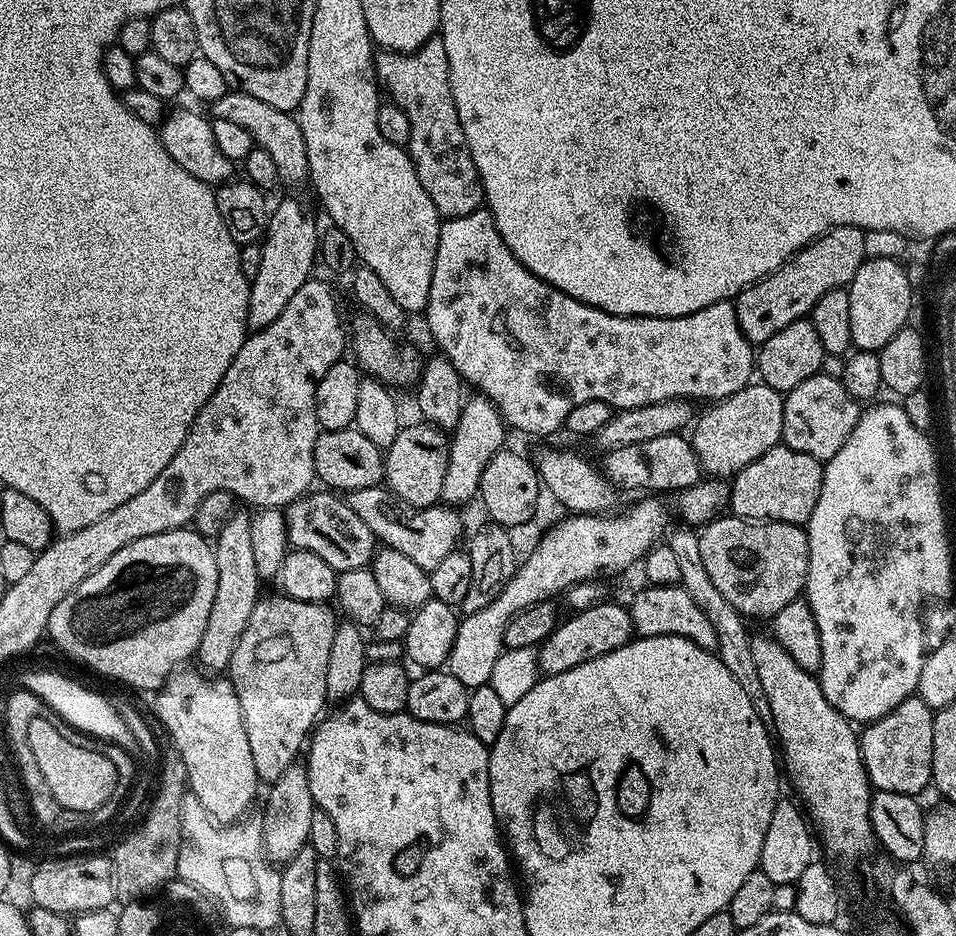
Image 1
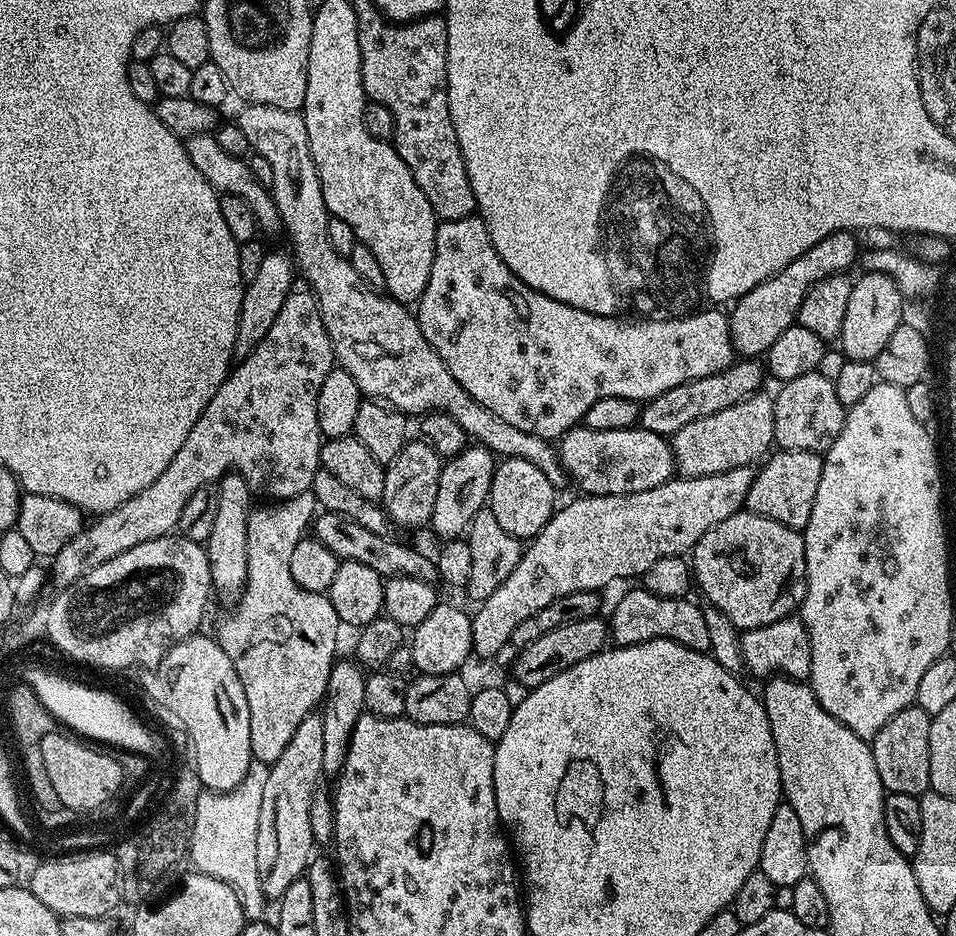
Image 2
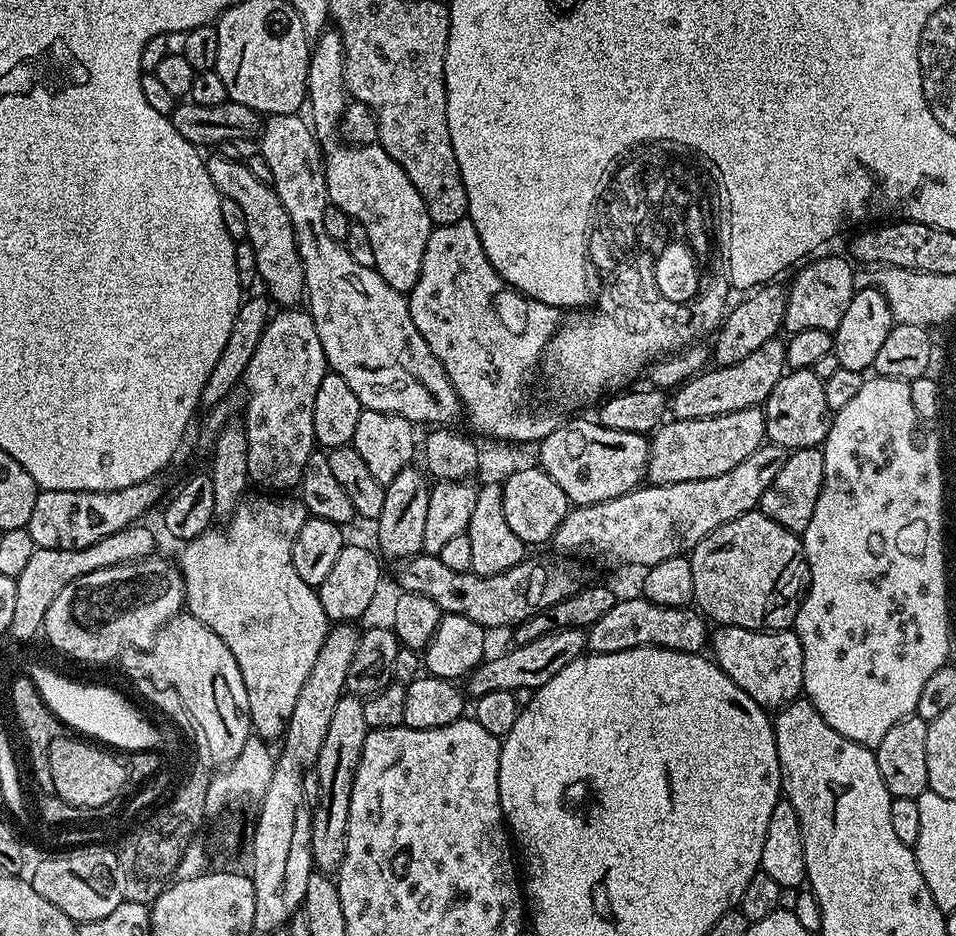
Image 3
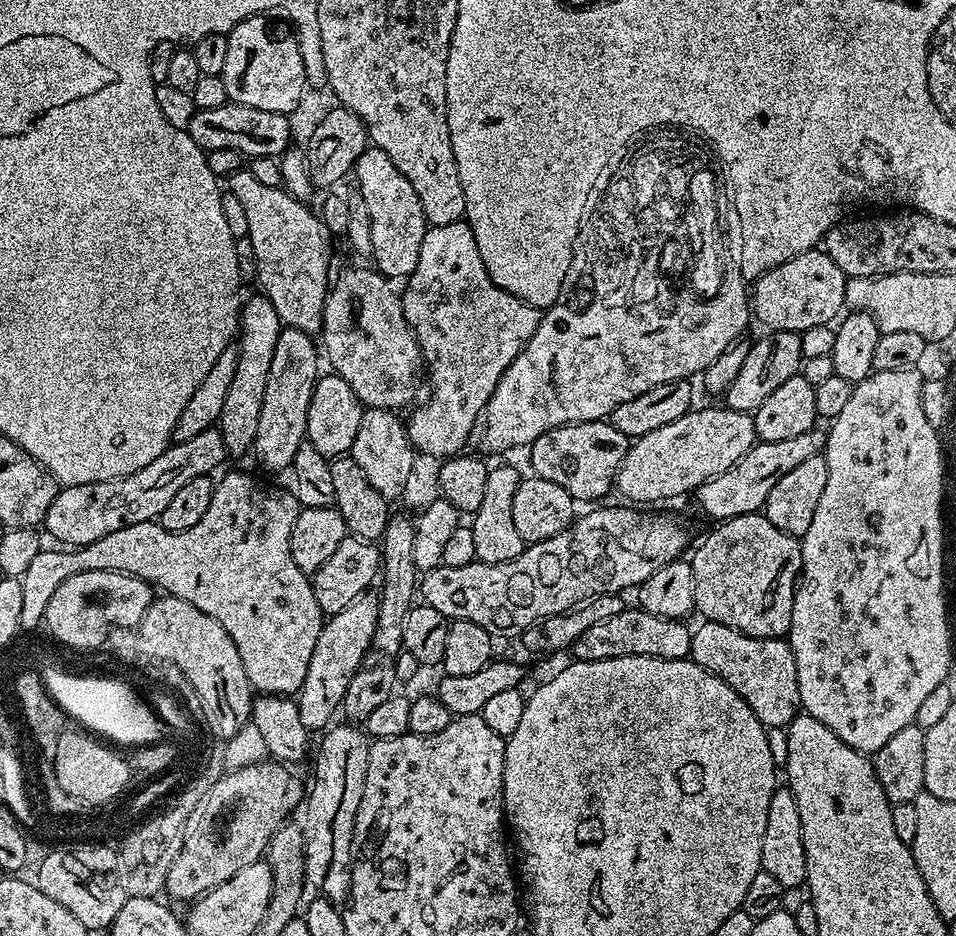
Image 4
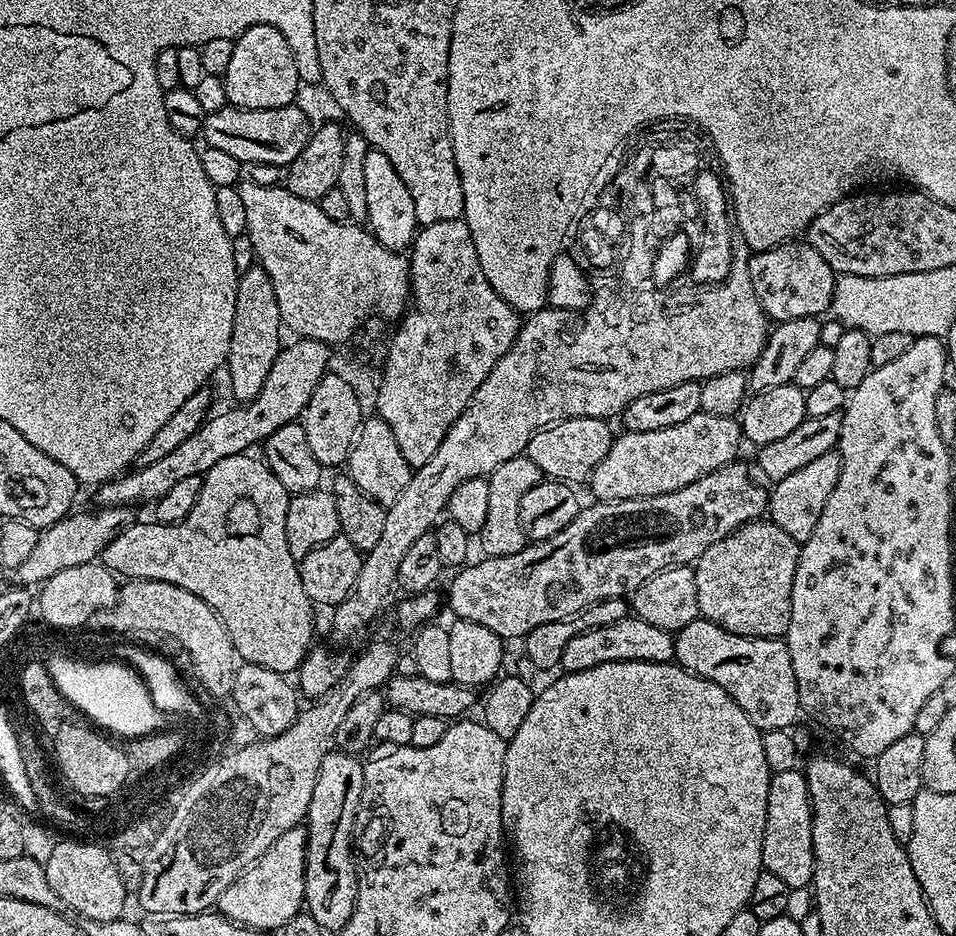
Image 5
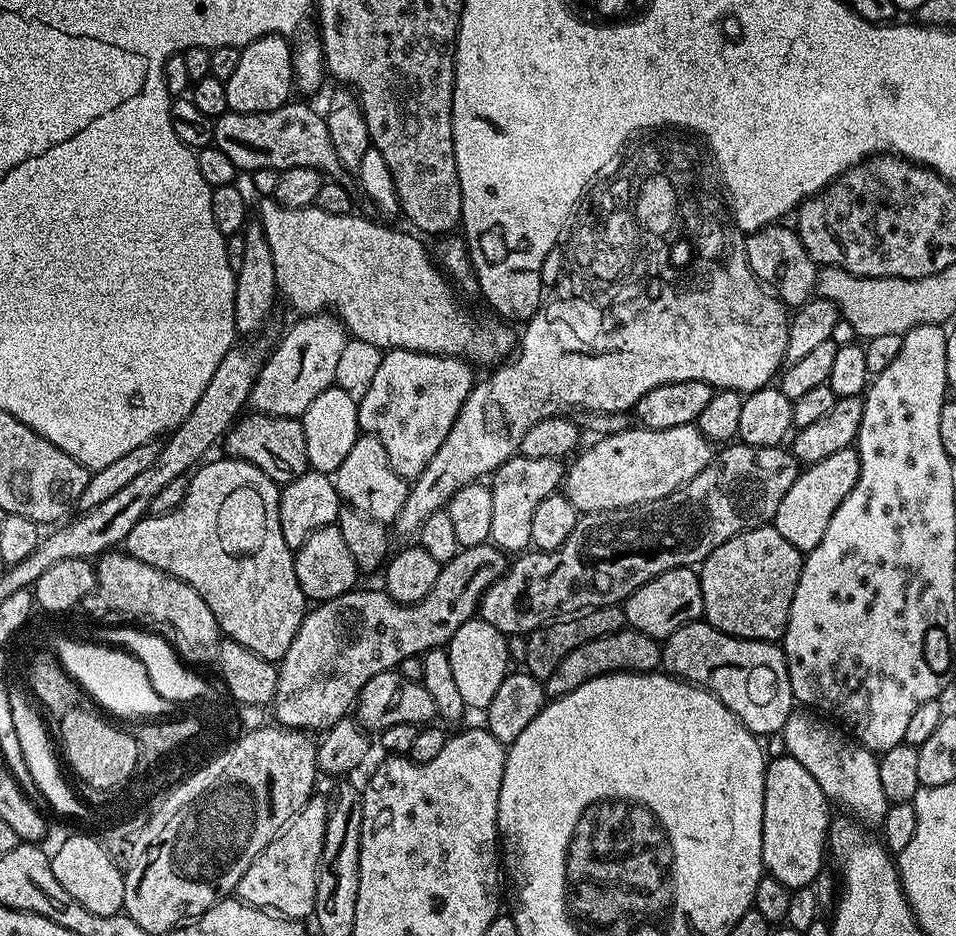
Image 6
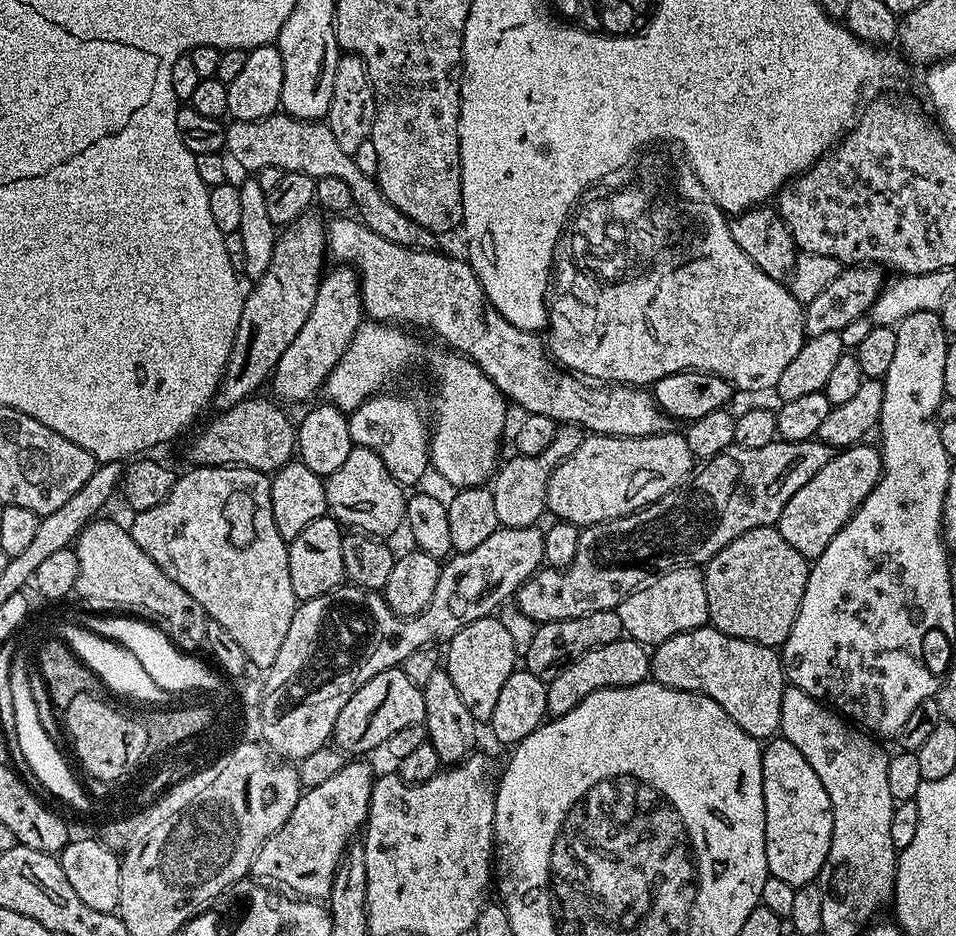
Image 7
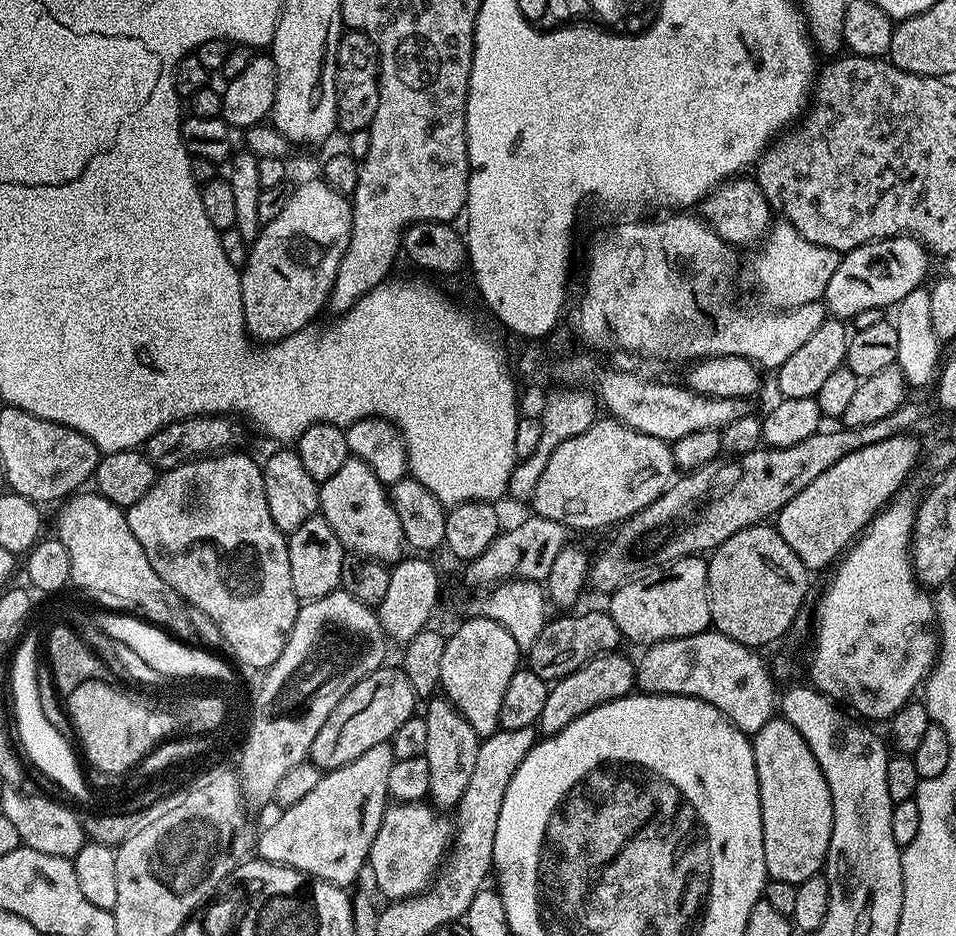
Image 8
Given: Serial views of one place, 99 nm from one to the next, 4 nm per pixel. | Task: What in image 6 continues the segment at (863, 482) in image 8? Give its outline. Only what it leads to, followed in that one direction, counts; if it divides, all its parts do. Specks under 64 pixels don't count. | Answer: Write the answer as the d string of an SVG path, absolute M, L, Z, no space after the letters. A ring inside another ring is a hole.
M855 447L838 450L838 454L830 454L830 458L822 458L822 462L807 465L794 482L794 486L790 486L790 490L786 490L786 498L782 498L782 502L778 502L778 510L774 514L771 527L776 528L778 534L782 534L782 538L786 538L786 542L790 542L790 546L797 548L801 554L814 550L814 546L818 546L818 542L822 542L822 534L826 534L826 526L830 526L830 518L834 518L834 510L838 510L838 506L842 506L846 494L850 494L859 473L860 459L856 456Z

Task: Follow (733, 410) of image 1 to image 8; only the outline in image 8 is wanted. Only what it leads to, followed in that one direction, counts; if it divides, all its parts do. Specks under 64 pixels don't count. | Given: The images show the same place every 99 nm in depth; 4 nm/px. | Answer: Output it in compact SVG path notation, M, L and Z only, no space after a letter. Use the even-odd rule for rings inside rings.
M597 418L590 426L590 430L585 430L583 434L578 434L578 438L570 438L550 454L550 462L546 462L546 470L542 470L542 478L538 478L538 486L534 486L534 494L530 501L531 511L542 518L550 518L550 522L562 522L565 530L572 528L604 528L607 524L611 526L619 525L628 519L635 512L641 512L646 506L650 506L659 496L671 486L672 481L677 479L678 469L672 458L672 444L666 440L650 438L646 434L636 432L633 428L628 428L625 424L618 423L611 418Z

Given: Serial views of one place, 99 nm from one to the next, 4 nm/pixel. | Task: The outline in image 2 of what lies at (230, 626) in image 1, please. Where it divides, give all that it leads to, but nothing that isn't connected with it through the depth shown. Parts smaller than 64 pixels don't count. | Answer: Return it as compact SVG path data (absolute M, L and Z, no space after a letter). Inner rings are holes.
M234 471L220 477L216 493L218 511L214 517L214 527L210 529L210 538L206 541L210 578L217 597L220 595L224 600L235 602L244 593L248 582L248 516L254 507L254 493Z

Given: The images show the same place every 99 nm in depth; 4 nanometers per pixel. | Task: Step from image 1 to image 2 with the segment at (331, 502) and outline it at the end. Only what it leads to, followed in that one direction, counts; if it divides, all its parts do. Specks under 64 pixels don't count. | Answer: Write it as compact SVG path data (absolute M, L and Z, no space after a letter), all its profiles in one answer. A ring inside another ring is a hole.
M321 511L314 520L315 539L327 546L339 560L362 562L362 566L370 566L370 570L378 570L382 577L405 576L429 582L437 579L436 565L424 552L411 548L408 544L399 544L388 536L379 536L370 530L362 530L358 522L350 522L350 518L342 518L333 512Z

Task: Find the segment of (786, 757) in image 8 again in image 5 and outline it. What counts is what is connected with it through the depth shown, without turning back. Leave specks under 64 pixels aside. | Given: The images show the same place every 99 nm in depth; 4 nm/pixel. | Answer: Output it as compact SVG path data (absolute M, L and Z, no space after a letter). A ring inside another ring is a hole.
M784 768L781 772L771 773L772 781L766 794L766 830L762 838L763 871L782 878L788 888L806 888L812 882L814 866L814 848L812 838L812 799L809 796L808 783L804 772L796 768Z

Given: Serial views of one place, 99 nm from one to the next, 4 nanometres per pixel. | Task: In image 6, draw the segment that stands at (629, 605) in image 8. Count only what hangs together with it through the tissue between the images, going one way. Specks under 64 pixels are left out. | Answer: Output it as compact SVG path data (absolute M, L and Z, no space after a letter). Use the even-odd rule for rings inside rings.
M675 568L655 576L623 601L624 619L627 627L638 630L650 638L665 641L674 630L692 624L704 615L700 577L692 568Z

